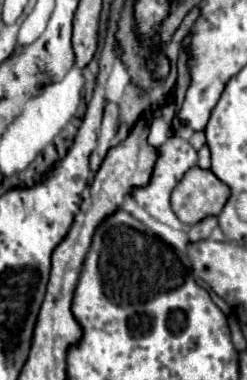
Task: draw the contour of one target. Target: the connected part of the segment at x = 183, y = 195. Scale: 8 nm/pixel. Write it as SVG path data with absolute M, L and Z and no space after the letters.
M192 167L172 191L172 211L182 223L196 225L204 217L218 215L228 197L230 187L224 185L214 173Z

